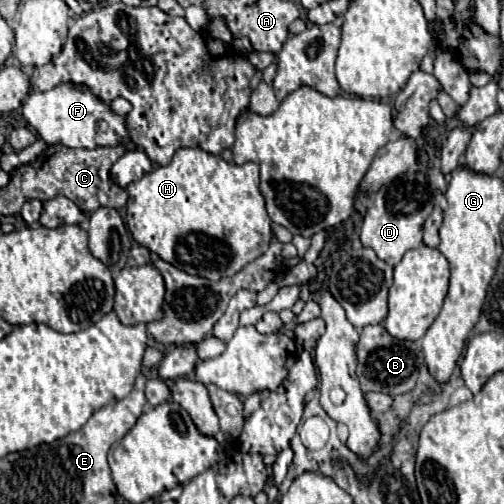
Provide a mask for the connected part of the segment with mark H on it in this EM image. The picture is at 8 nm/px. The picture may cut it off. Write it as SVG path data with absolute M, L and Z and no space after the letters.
M199 147L179 149L171 163L155 167L143 179L127 187L129 201L126 204L125 222L133 239L157 253L173 267L199 275L211 281L219 281L223 275L231 277L243 269L249 261L255 261L265 253L271 241L271 219L265 211L265 199L259 191L259 165L227 163L221 155L211 155Z

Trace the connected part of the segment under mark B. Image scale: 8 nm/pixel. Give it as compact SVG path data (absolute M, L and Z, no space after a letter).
M367 325L361 331L361 339L357 345L357 377L361 383L361 389L367 391L381 391L389 395L401 395L409 393L415 387L415 381L419 377L419 367L423 363L421 349L415 341L401 341L387 333L383 325Z

